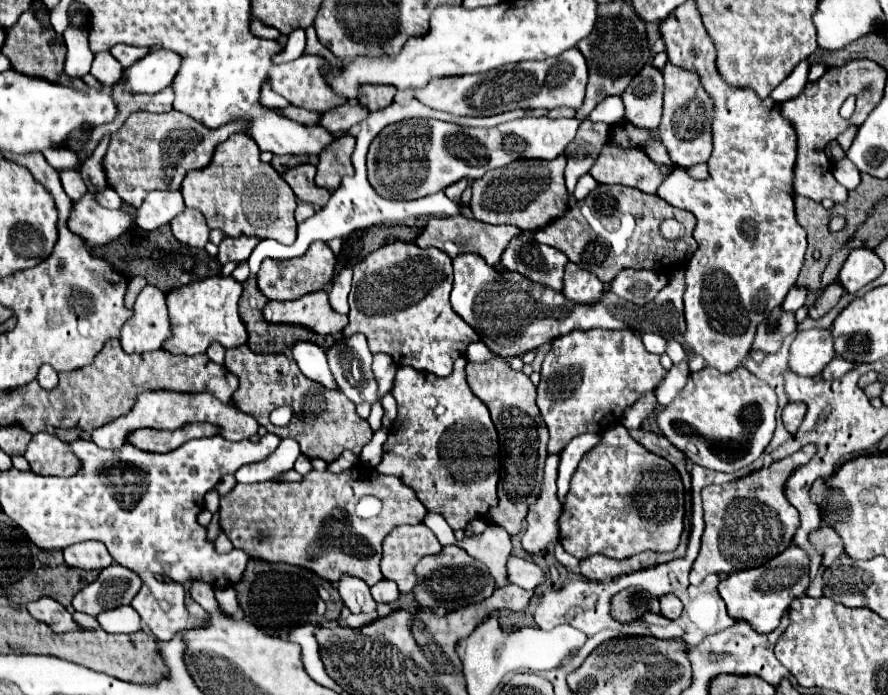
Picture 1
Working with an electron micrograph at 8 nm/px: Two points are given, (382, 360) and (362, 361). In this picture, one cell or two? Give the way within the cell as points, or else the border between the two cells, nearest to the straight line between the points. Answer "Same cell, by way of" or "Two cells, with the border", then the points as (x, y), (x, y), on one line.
Two cells, with the border (373, 355), (372, 369), (374, 375), (376, 376), (376, 381), (378, 382), (379, 397)

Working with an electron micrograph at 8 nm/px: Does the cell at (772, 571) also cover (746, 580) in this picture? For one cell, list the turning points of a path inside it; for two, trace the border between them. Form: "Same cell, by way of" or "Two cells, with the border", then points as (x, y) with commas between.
Same cell, by way of (759, 571)

